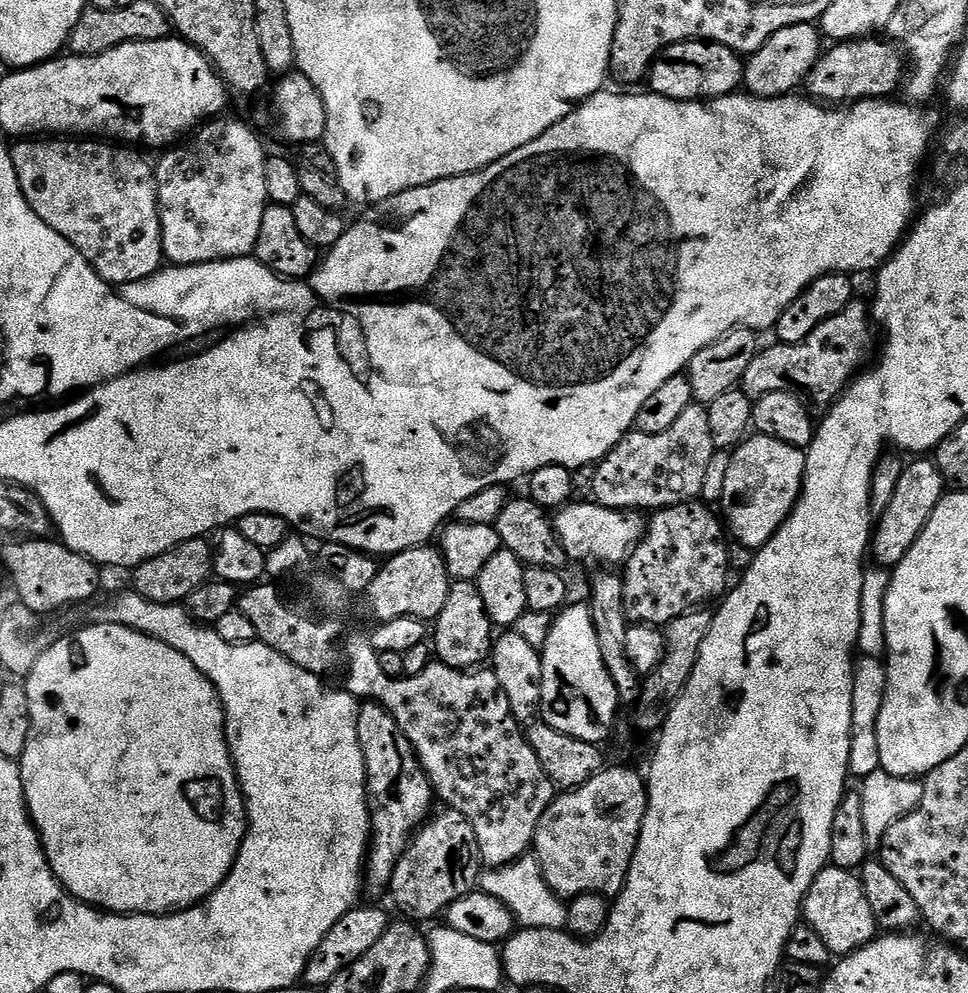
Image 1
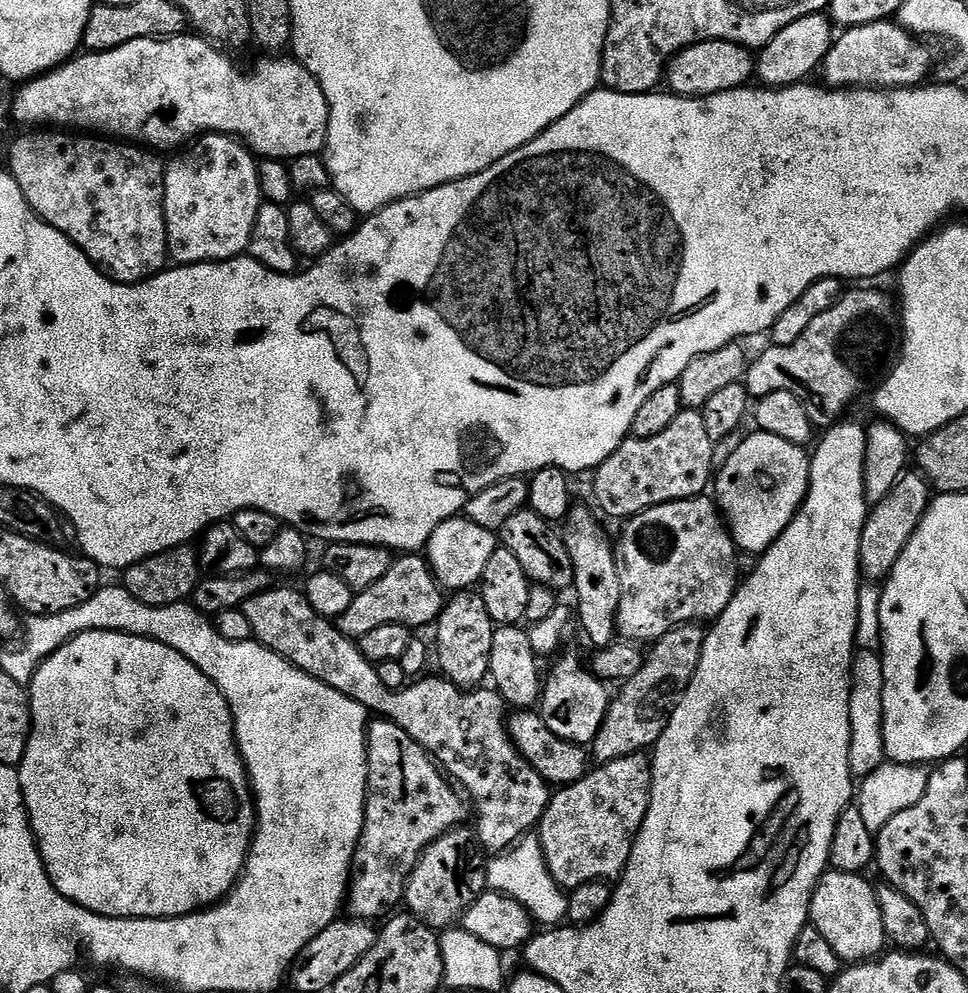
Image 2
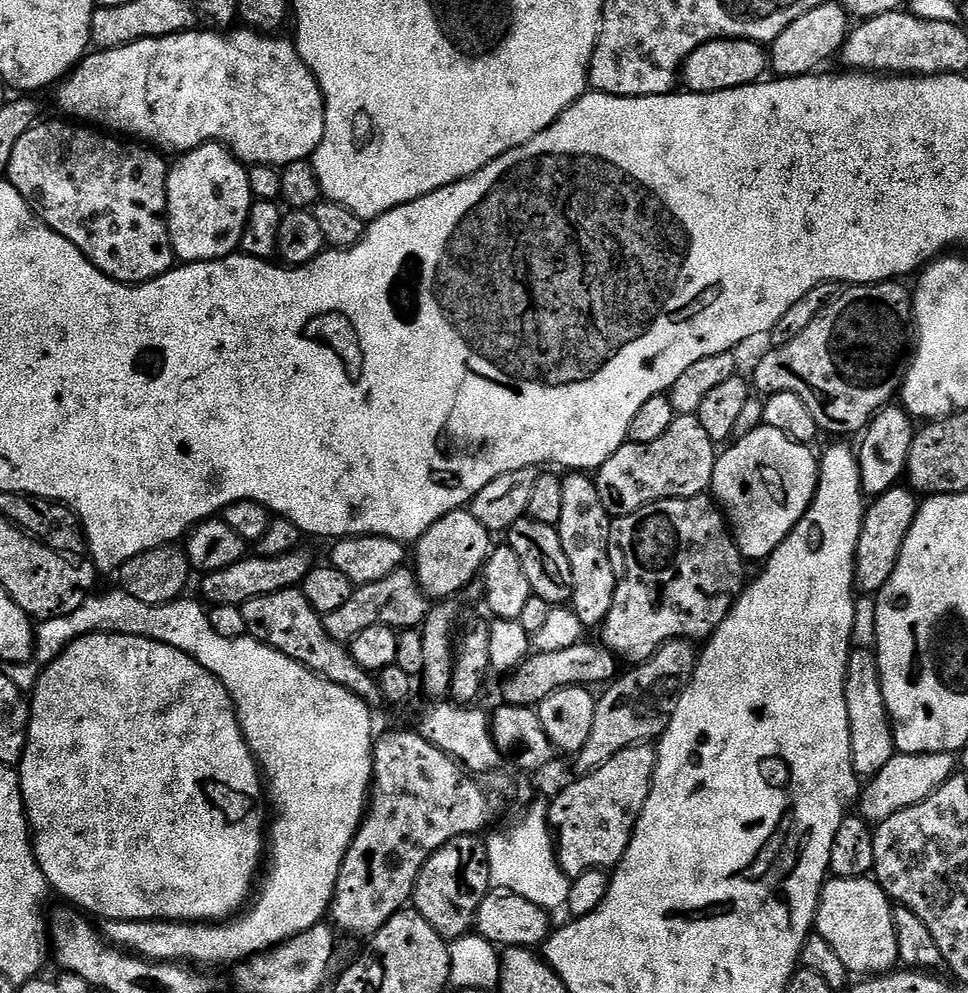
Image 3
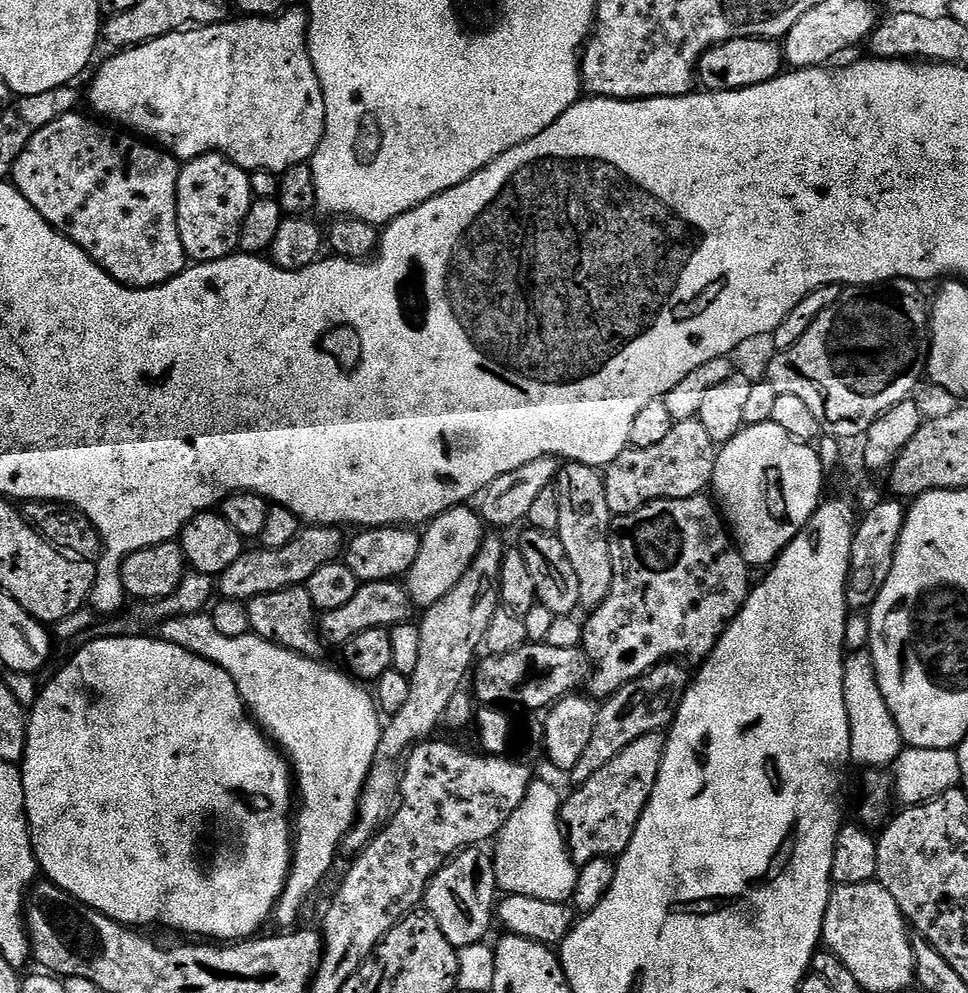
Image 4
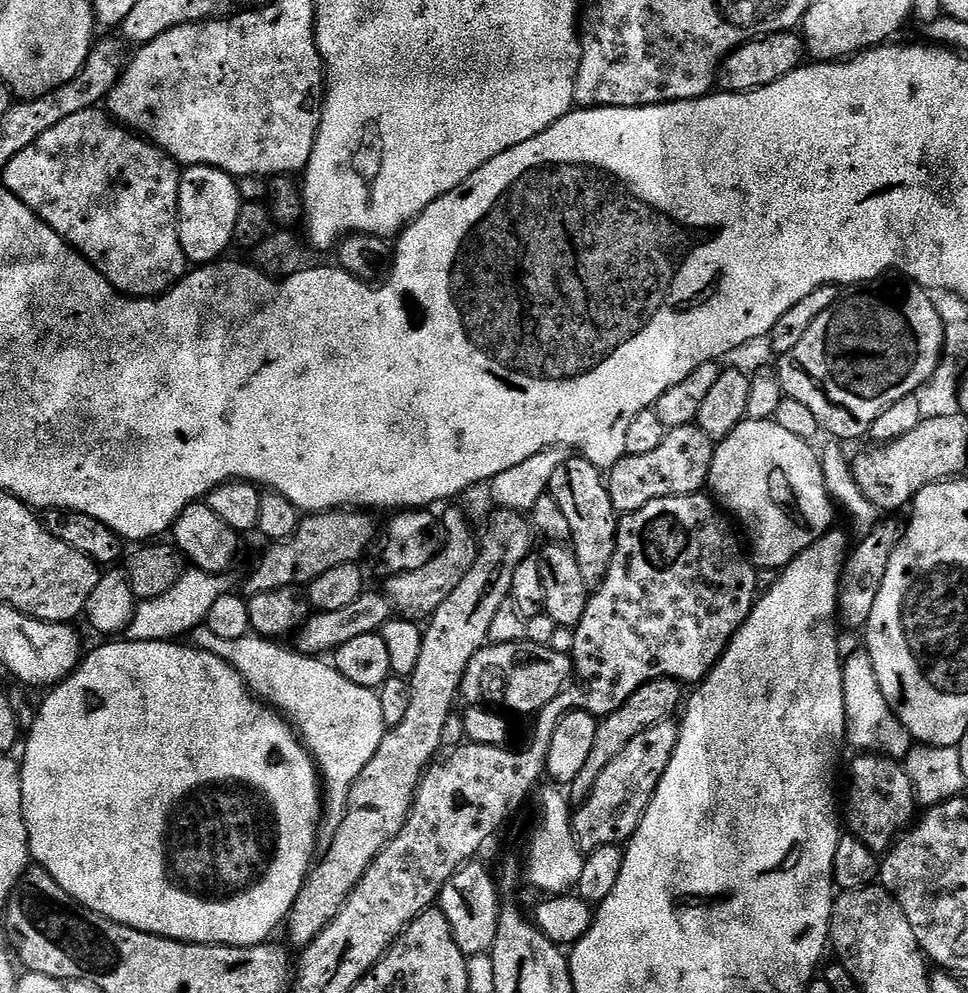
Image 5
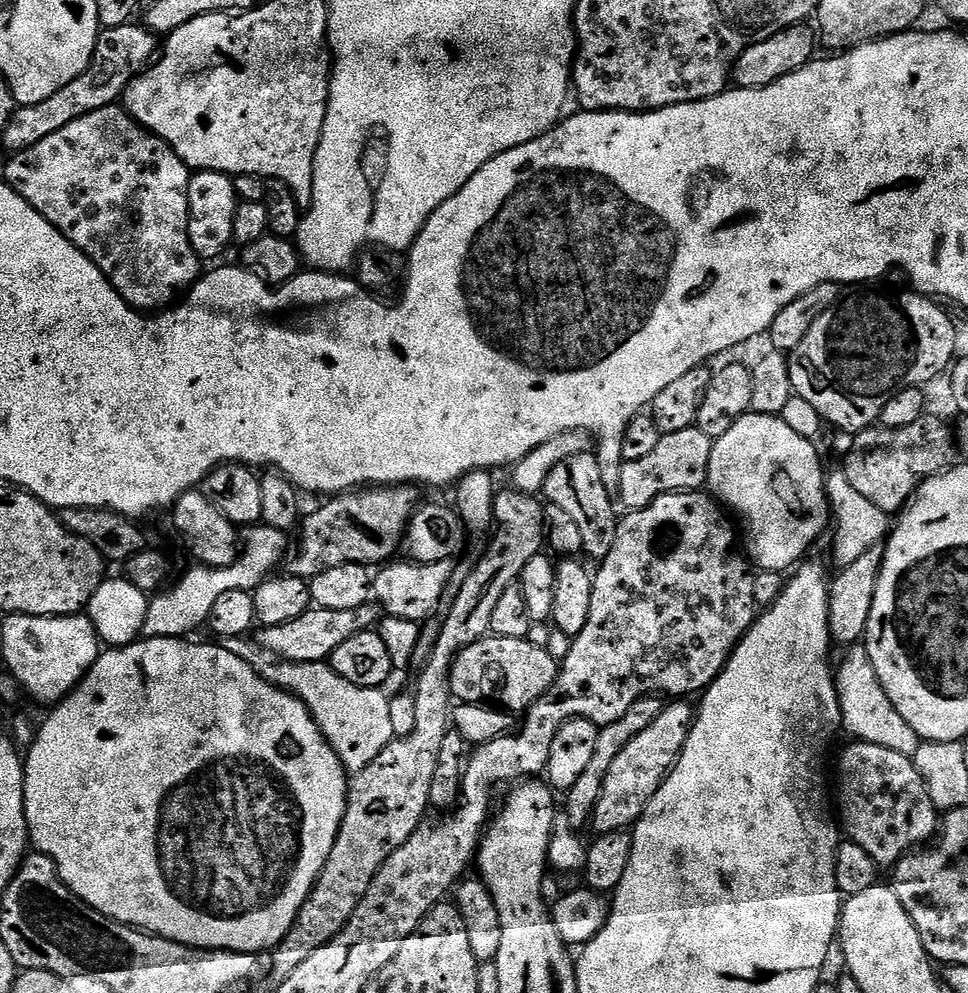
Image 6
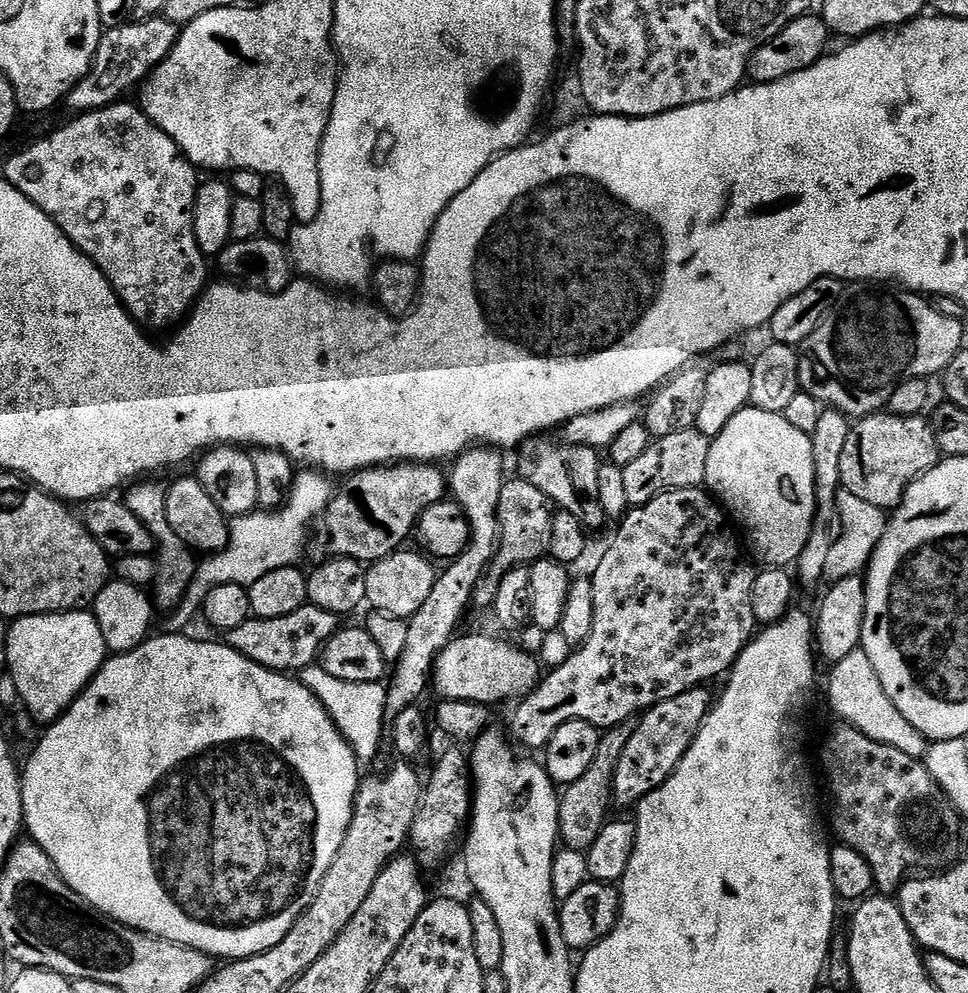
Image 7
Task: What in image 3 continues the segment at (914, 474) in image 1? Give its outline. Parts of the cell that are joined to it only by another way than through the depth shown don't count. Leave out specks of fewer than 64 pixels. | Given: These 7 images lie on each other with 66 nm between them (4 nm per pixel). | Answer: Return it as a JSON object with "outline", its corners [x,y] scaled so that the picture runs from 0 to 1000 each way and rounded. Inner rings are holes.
{"outline":[[[927,489],[915,493],[915,497],[904,501],[894,511],[890,534],[884,551],[882,592],[885,597],[907,598],[915,590],[919,578],[924,578],[924,570],[928,570],[928,562],[932,558],[936,538],[940,538],[940,530],[944,526],[947,515],[947,496],[938,489]]]}

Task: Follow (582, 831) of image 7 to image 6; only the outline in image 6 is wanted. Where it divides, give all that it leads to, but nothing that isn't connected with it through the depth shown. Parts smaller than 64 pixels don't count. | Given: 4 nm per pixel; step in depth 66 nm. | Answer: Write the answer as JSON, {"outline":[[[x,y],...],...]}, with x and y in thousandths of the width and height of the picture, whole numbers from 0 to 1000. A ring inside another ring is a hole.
{"outline":[[[681,700],[664,701],[659,703],[659,707],[655,707],[655,711],[651,711],[651,715],[647,715],[643,723],[638,723],[638,727],[630,727],[620,733],[618,748],[614,751],[614,759],[610,763],[610,768],[606,769],[605,775],[601,775],[601,783],[597,783],[597,788],[593,788],[593,792],[585,796],[584,802],[587,803],[581,806],[581,818],[587,821],[586,829],[592,835],[599,836],[602,830],[604,833],[611,827],[614,812],[622,800],[622,788],[630,775],[630,767],[634,767],[634,763],[638,763],[638,759],[643,759],[643,755],[651,751],[653,744],[663,735],[667,735],[667,731],[671,731],[671,727],[676,727],[680,719],[684,719],[686,710],[687,706]]]}

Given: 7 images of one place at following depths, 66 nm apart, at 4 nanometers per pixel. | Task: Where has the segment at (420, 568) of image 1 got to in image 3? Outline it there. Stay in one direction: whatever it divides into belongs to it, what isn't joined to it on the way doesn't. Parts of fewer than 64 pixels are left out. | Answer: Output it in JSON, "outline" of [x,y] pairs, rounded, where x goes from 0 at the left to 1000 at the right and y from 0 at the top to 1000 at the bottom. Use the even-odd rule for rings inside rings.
{"outline":[[[418,570],[407,574],[407,578],[402,578],[400,582],[395,582],[395,586],[365,594],[360,605],[350,614],[341,614],[341,618],[334,620],[335,629],[341,642],[358,650],[382,630],[403,630],[410,634],[433,633],[442,620],[443,611],[444,601],[436,594],[429,575]]]}

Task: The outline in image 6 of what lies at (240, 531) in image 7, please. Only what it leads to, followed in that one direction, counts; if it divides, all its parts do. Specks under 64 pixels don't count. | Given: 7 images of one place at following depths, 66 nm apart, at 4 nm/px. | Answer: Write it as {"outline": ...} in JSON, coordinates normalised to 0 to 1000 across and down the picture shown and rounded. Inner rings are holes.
{"outline":[[[253,531],[250,536],[250,551],[244,565],[238,570],[215,572],[211,568],[202,568],[182,589],[179,587],[173,594],[162,596],[154,603],[148,639],[154,645],[159,642],[184,645],[197,641],[199,639],[197,636],[202,636],[206,632],[210,633],[217,622],[217,613],[227,599],[235,598],[238,594],[260,596],[272,584],[282,579],[284,572],[281,571],[284,568],[286,571],[295,559],[293,543],[294,537],[282,532]]]}

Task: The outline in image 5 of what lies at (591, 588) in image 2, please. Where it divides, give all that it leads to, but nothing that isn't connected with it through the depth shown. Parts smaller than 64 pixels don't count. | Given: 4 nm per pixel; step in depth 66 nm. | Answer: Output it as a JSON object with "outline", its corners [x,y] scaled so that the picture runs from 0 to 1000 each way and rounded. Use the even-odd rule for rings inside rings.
{"outline":[[[592,458],[584,467],[576,469],[576,473],[572,473],[568,497],[576,510],[581,510],[581,518],[585,518],[585,526],[589,528],[589,551],[601,582],[610,590],[619,590],[626,582],[634,562],[638,527],[638,517],[630,506],[628,489],[621,472],[615,471],[600,458]]]}

